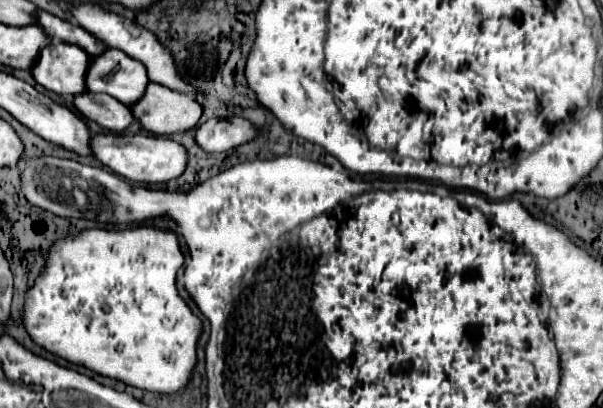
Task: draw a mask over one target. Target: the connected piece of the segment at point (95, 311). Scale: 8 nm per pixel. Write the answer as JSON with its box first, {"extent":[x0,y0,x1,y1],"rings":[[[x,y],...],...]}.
{"extent":[25,227,201,391],"rings":[[[137,227],[127,231],[85,229],[77,237],[65,237],[49,251],[45,273],[27,293],[25,329],[31,339],[47,351],[89,367],[99,375],[119,379],[127,385],[155,391],[181,391],[197,363],[197,339],[201,321],[191,313],[175,287],[175,275],[183,265],[183,253],[173,233],[155,227]]]}

